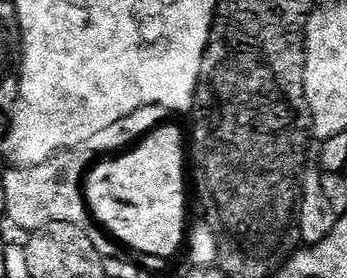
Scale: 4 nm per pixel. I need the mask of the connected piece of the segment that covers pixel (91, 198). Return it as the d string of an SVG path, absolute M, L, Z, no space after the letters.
M163 125L160 129L153 130L136 149L131 149L112 161L103 161L100 165L92 164L85 177L85 196L90 216L120 246L128 245L147 257L173 256L179 248L184 248L185 230L189 225L189 181L188 178L187 181L183 178L183 157L185 161L185 133L175 125Z

